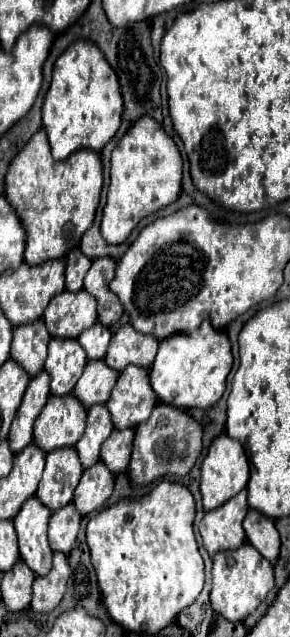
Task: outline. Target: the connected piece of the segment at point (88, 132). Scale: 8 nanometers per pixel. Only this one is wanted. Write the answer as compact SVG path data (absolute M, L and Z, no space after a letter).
M77 42L67 48L55 62L53 82L43 104L43 128L47 130L55 160L65 160L81 148L101 152L119 130L121 112L123 98L119 78L103 58L101 50L89 42Z

